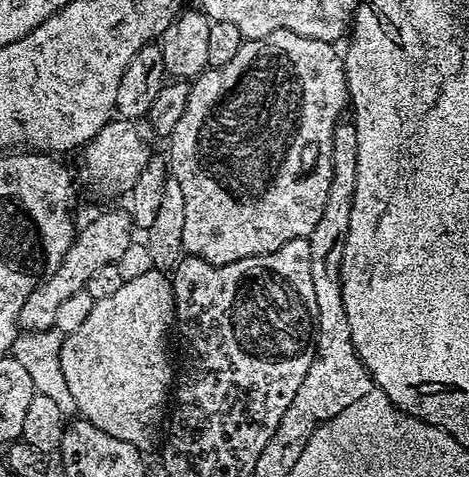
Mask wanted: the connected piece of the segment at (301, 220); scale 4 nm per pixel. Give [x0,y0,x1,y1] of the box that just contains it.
[169,31,349,265]

